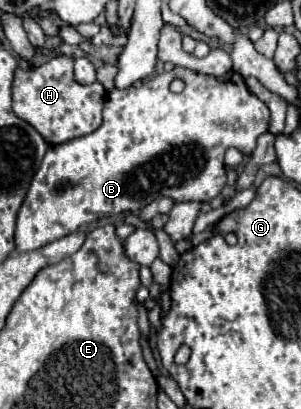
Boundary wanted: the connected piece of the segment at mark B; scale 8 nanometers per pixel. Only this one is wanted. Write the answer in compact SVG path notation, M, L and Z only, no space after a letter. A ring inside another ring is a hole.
M174 67L172 71L160 73L154 79L144 81L142 87L110 91L102 117L104 121L96 131L60 145L52 145L46 151L18 213L18 253L40 249L96 219L126 211L140 211L158 197L172 197L174 201L210 201L218 197L226 185L222 163L224 151L236 147L242 155L252 155L258 137L268 131L270 123L268 107L248 91L242 75L230 71L214 77L186 67ZM174 77L184 79L186 87L182 93L170 91L168 85Z

